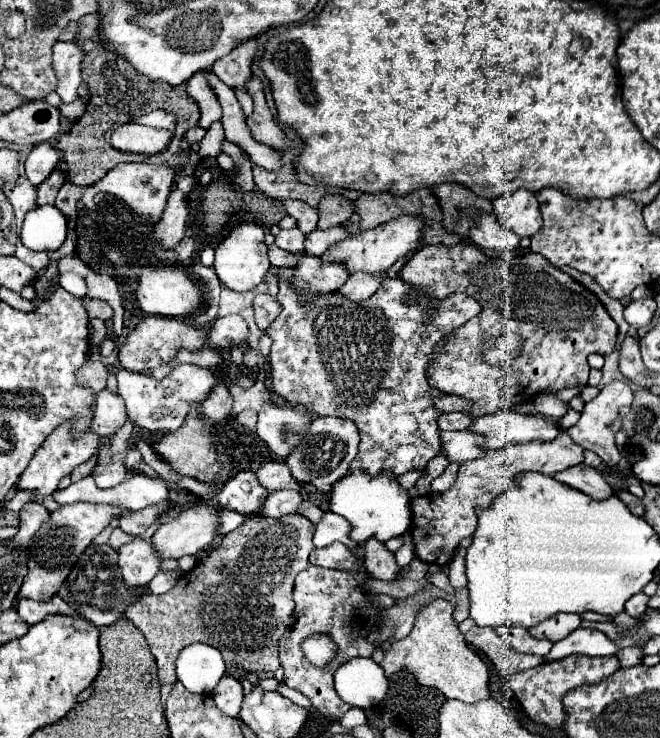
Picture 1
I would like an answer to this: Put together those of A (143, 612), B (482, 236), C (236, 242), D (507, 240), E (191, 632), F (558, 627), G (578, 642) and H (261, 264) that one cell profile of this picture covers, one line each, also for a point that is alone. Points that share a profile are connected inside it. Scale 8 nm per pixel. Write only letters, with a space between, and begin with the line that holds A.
A E
B D
C H
F
G

